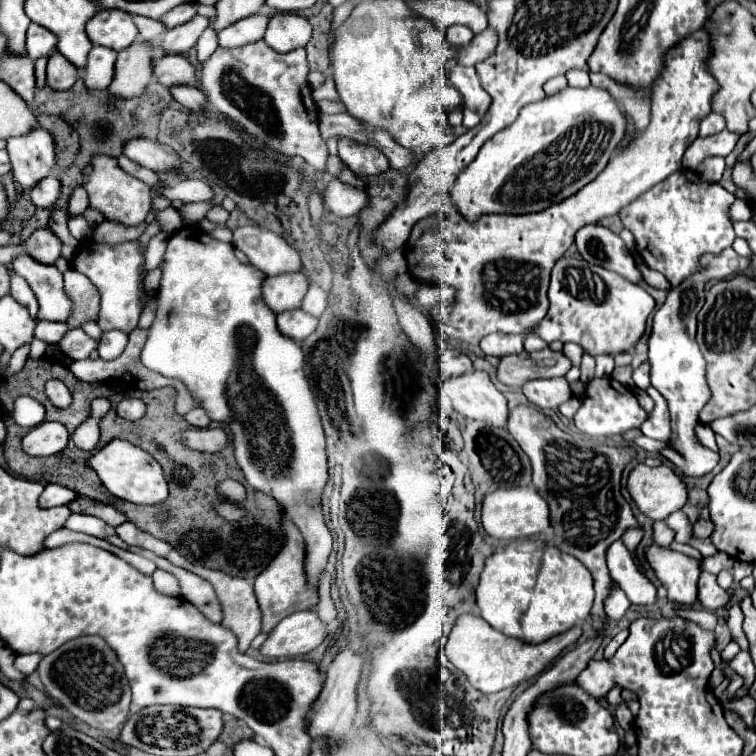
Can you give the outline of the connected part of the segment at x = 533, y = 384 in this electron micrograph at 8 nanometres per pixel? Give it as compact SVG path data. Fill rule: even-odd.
M565 378L531 380L523 386L523 394L539 410L547 410L547 408L555 410L571 398L571 390L569 390L569 384Z

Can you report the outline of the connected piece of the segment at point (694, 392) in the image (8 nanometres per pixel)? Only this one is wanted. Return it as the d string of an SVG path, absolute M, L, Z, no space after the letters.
M725 248L725 252L721 252L719 256L707 254L701 260L703 264L707 264L707 270L693 274L691 278L669 290L665 304L655 312L653 332L649 338L651 384L667 400L671 412L671 438L669 444L661 450L661 456L665 456L685 476L691 478L701 478L709 474L719 462L719 454L703 446L695 436L695 424L699 422L699 412L711 398L711 390L707 388L707 378L705 378L705 360L695 342L697 314L705 302L703 286L711 278L729 278L729 276L743 274L751 264L747 258L739 256L733 248Z

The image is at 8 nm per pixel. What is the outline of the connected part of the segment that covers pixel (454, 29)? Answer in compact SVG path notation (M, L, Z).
M453 24L449 28L445 28L445 34L447 34L447 42L449 46L467 46L471 40L473 40L473 32L467 28L467 26L461 26L461 24Z

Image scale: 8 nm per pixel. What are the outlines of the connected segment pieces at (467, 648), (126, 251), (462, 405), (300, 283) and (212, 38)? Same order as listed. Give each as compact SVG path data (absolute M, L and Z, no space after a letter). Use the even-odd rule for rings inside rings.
M461 614L457 618L441 654L447 656L449 662L467 676L469 684L475 690L479 690L483 694L491 694L491 692L499 692L505 688L515 688L519 682L537 676L567 646L575 644L579 640L579 636L581 636L581 628L575 626L567 632L561 632L559 636L553 636L551 640L545 640L543 644L527 644L525 640L505 636L499 630L491 628L481 616Z
M83 240L77 248L77 254L73 258L73 268L85 274L99 290L101 294L101 310L99 310L99 320L97 324L101 330L121 330L121 332L133 332L139 322L141 314L141 284L143 284L143 270L145 256L137 242L125 242L117 246L107 246L107 244L97 244L95 240Z
M467 372L457 378L449 378L441 386L453 400L453 408L471 420L487 422L495 428L507 426L507 398L495 388L487 372Z
M303 272L279 274L273 278L265 278L263 300L275 314L297 310L303 304L303 296L307 294L307 288L309 288L309 280Z
M211 26L201 34L199 42L197 42L197 58L203 64L203 60L209 60L211 52L217 50L217 34L211 30Z

